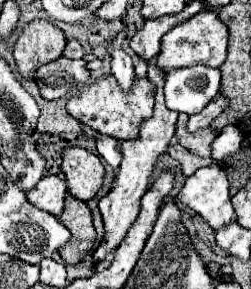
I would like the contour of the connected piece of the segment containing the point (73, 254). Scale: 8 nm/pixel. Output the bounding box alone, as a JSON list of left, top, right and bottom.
[58,193,96,265]

